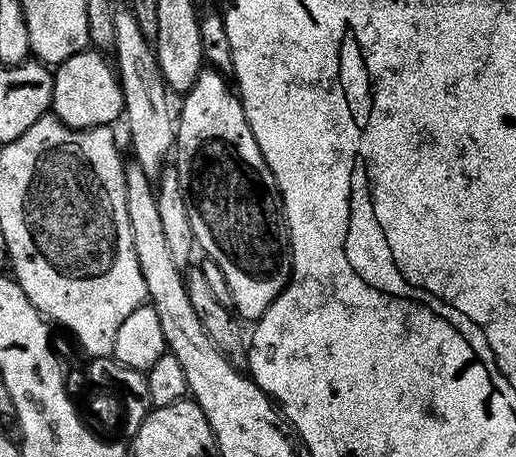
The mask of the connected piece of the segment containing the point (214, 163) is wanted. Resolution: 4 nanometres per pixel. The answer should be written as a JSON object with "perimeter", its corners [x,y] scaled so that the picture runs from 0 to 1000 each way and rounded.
{"perimeter":[[[395,149],[388,153],[374,193],[366,193],[360,206],[353,208],[351,223],[355,223],[355,234],[349,241],[345,234],[343,241],[343,291],[335,330],[335,361],[347,379],[351,411],[359,429],[359,455],[366,455],[366,490],[374,490],[374,516],[384,545],[388,549],[393,545],[391,554],[399,562],[409,565],[413,578],[421,578],[421,586],[428,586],[428,595],[436,595],[436,621],[444,621],[448,670],[453,685],[471,700],[477,700],[477,696],[498,700],[517,681],[521,665],[529,665],[529,656],[537,656],[537,648],[545,648],[545,639],[552,632],[558,617],[564,615],[564,525],[556,508],[556,479],[548,466],[548,431],[541,418],[537,394],[529,385],[514,341],[506,341],[506,324],[498,324],[498,306],[475,263],[471,225],[465,223],[461,204],[450,195],[444,179],[444,190],[440,190],[440,179],[442,173],[434,164],[407,149]]]}

